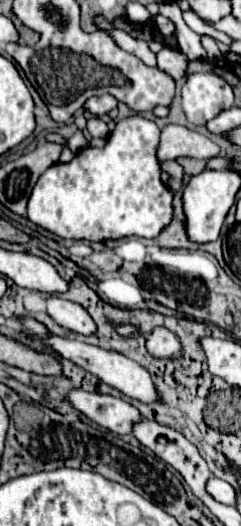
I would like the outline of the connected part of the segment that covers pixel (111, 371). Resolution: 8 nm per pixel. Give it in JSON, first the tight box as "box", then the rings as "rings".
{"box":[21,318,159,404],"rings":[[[21,318],[23,326],[33,334],[33,336],[39,336],[45,344],[49,344],[55,352],[59,352],[63,358],[75,362],[77,366],[81,366],[83,370],[95,374],[97,378],[101,378],[105,384],[109,384],[111,388],[123,392],[125,396],[129,398],[135,398],[139,402],[145,402],[145,404],[153,404],[153,402],[159,402],[159,392],[155,390],[155,384],[151,382],[151,374],[147,374],[147,370],[143,370],[143,366],[139,366],[135,360],[119,354],[119,352],[113,352],[113,350],[103,350],[99,346],[91,346],[91,344],[85,344],[85,342],[79,342],[79,340],[69,340],[69,338],[59,338],[59,336],[51,336],[47,332],[47,328],[43,324],[39,324],[37,320],[33,318]]]}

